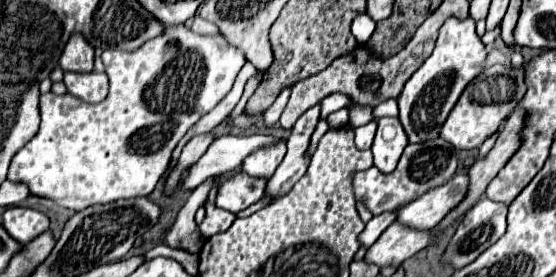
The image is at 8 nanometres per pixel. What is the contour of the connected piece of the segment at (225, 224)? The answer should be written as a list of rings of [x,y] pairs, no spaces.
[[[205,201],[205,219],[199,223],[199,231],[203,233],[203,237],[209,239],[215,235],[215,231],[223,233],[225,229],[229,229],[235,219],[237,219],[235,213],[229,213],[225,209],[219,209],[213,203]]]

